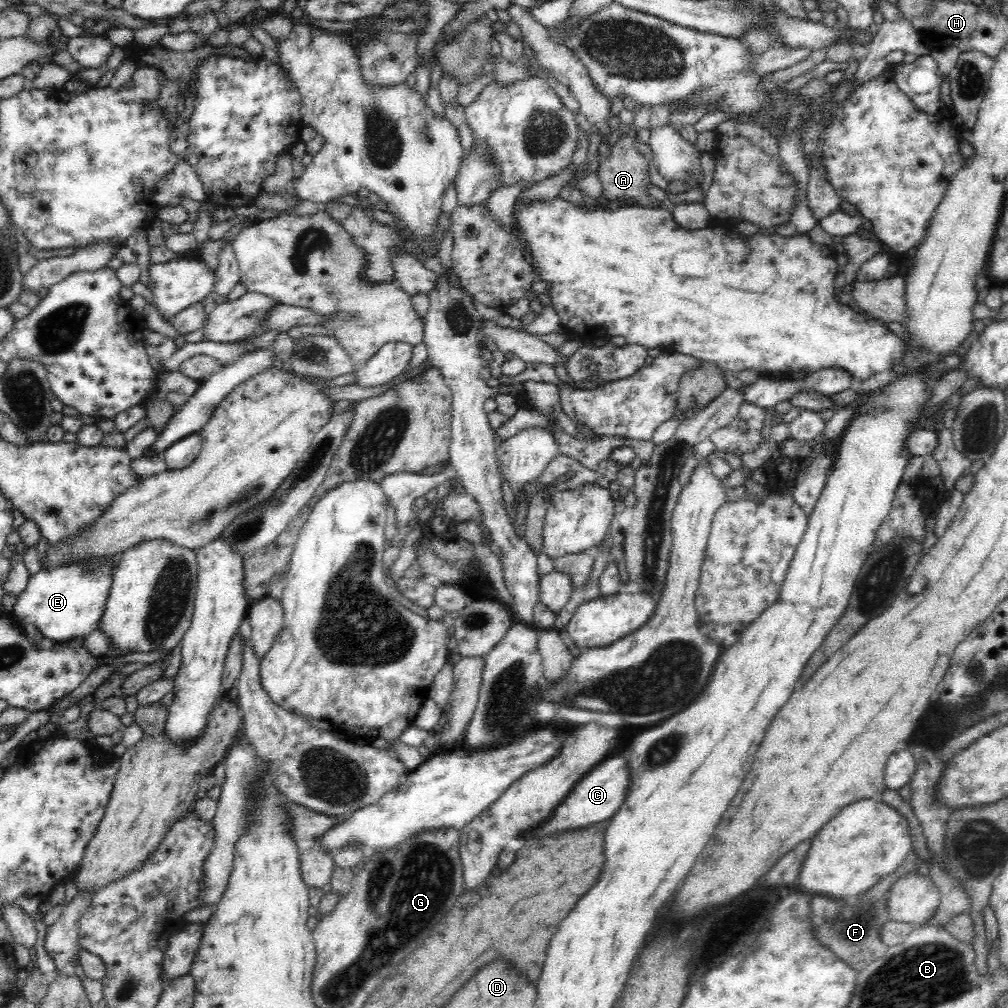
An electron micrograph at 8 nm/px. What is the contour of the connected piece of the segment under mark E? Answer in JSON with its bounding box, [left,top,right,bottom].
[8,566,113,643]

